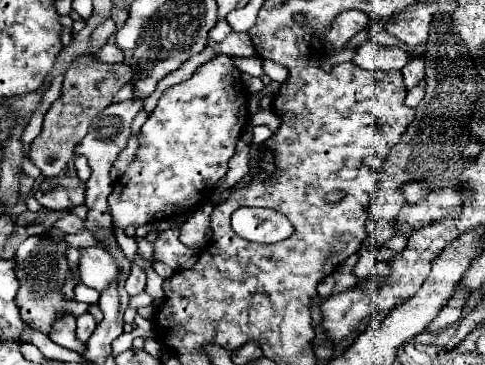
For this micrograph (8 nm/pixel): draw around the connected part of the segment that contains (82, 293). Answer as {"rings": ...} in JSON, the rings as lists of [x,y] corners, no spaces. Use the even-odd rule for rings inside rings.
{"rings":[[[73,271],[75,279],[77,279],[77,285],[75,286],[75,300],[94,304],[97,303],[100,297],[100,293],[92,288],[88,288],[81,280],[77,273]]]}

